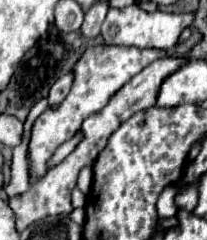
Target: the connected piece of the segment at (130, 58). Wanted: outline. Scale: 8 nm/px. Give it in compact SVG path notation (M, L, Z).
M96 45L82 53L80 61L74 65L74 85L68 97L58 107L48 107L32 125L32 137L28 143L28 175L36 181L48 173L48 161L54 151L74 137L82 121L106 107L106 101L122 89L136 73L140 73L154 59L166 57L162 49L136 49L136 47L116 47L116 45Z

